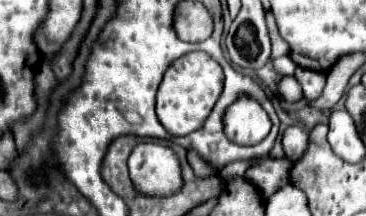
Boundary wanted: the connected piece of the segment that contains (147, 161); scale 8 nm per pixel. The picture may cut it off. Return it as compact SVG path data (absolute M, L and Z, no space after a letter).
M138 144L128 158L134 188L148 196L170 196L180 190L180 164L174 152L160 144Z

